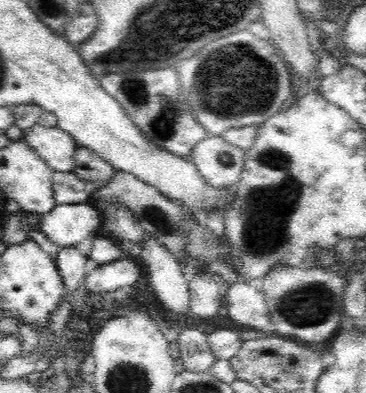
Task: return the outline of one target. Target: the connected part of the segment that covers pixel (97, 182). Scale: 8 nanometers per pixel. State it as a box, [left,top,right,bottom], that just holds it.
[73,146,117,190]

